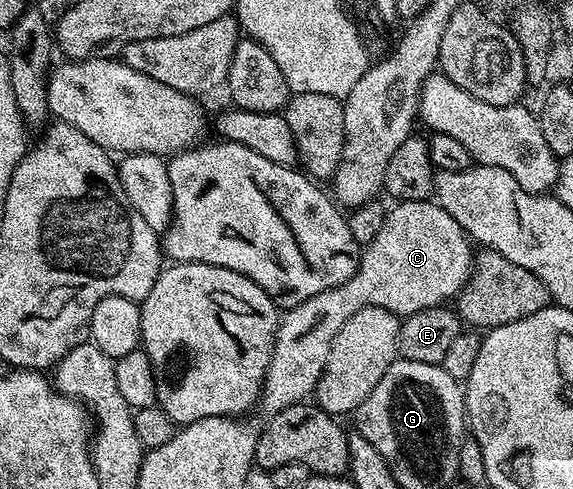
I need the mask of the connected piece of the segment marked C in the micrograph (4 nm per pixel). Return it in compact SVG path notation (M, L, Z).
M438 201L399 202L386 211L380 231L365 246L359 266L345 284L317 292L309 300L290 307L275 331L271 359L261 387L261 402L267 416L298 406L310 399L329 360L331 341L341 324L366 306L385 308L406 316L454 299L473 273L473 242L439 206Z

